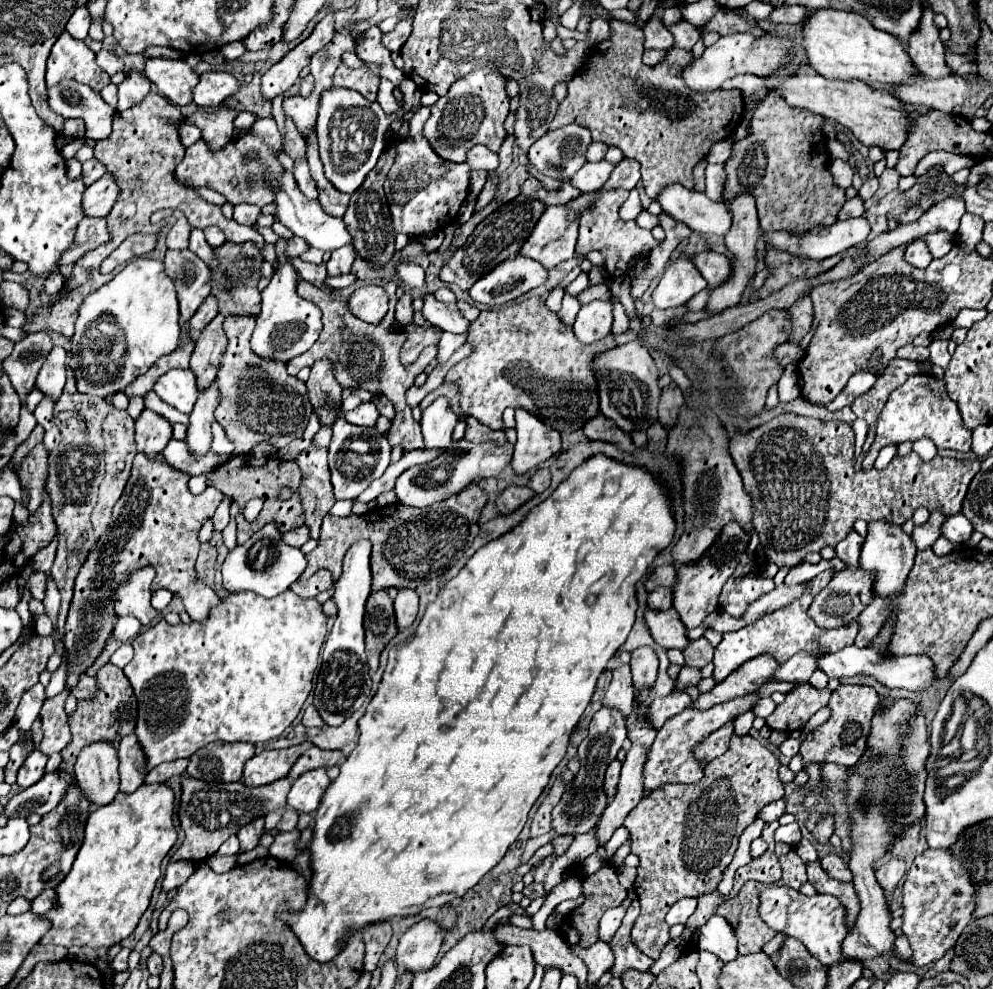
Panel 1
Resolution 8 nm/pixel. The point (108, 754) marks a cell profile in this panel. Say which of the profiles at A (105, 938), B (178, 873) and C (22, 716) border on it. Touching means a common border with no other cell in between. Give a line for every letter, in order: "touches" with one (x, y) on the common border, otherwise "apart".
A: touches (106, 804)
B: apart
C: apart

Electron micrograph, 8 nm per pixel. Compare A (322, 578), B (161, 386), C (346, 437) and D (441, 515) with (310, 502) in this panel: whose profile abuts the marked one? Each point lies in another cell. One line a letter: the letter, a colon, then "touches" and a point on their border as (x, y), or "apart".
A: apart
B: apart
C: touches (329, 475)
D: touches (321, 524)

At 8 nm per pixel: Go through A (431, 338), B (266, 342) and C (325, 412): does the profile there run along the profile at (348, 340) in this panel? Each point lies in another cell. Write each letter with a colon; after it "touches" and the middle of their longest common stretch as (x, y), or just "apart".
A: touches (417, 357)
B: touches (314, 304)
C: touches (333, 370)

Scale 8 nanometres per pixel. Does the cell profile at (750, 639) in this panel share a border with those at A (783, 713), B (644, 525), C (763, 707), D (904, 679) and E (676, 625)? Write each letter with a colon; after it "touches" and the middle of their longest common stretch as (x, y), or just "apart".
A: apart
B: apart
C: apart
D: touches (838, 650)
E: apart

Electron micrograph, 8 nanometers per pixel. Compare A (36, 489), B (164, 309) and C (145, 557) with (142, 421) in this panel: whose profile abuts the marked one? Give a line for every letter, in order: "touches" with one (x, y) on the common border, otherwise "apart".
A: apart
B: apart
C: touches (148, 454)

